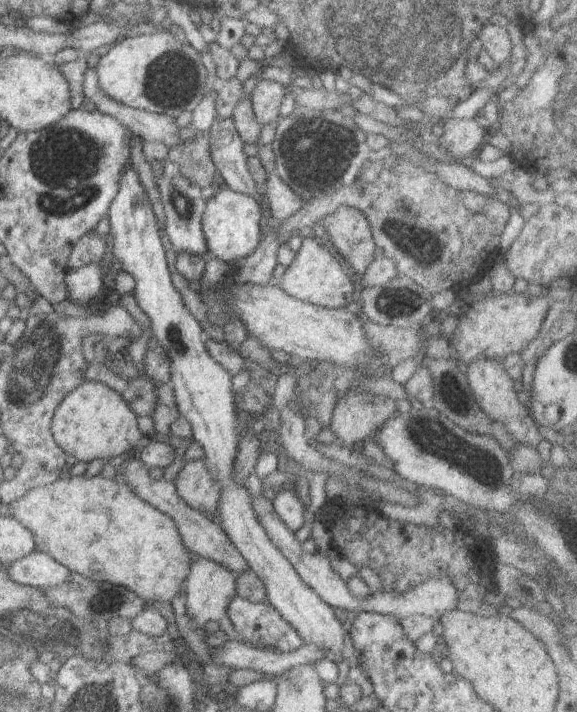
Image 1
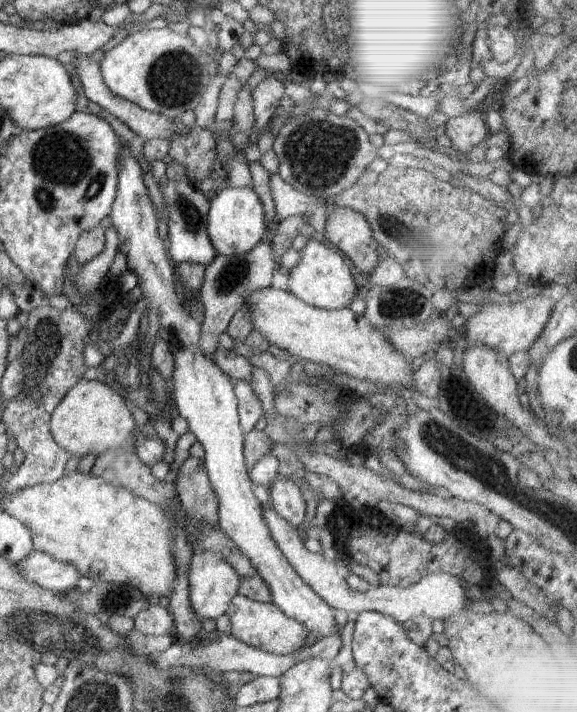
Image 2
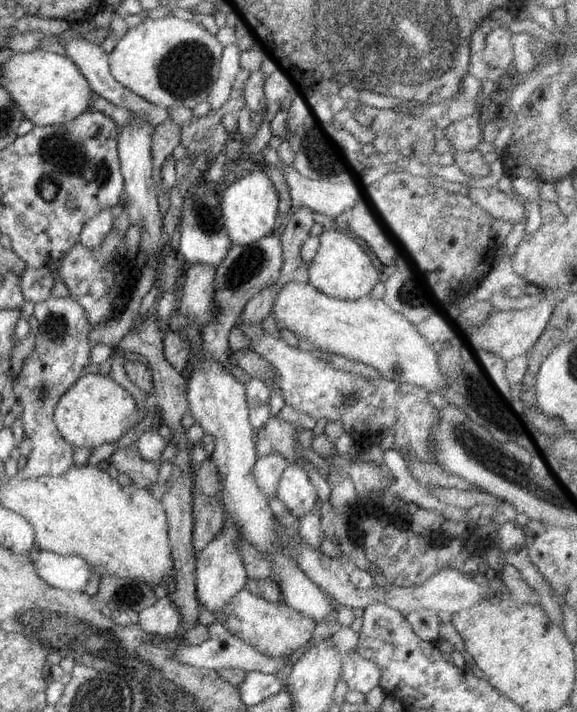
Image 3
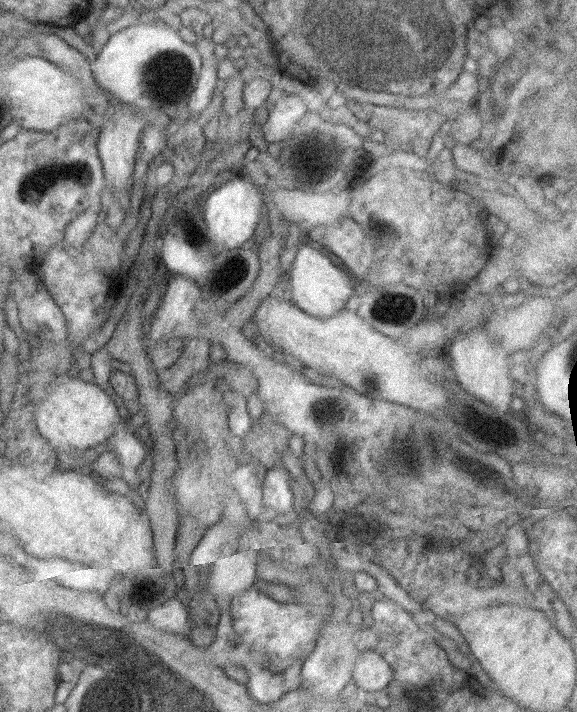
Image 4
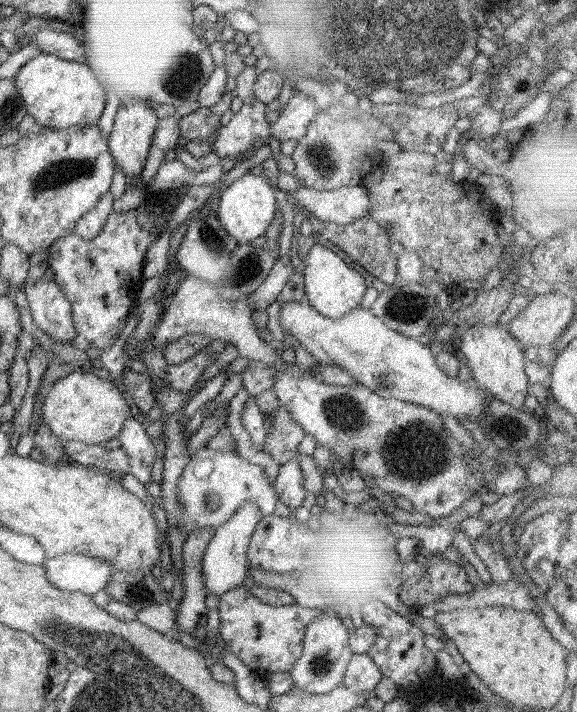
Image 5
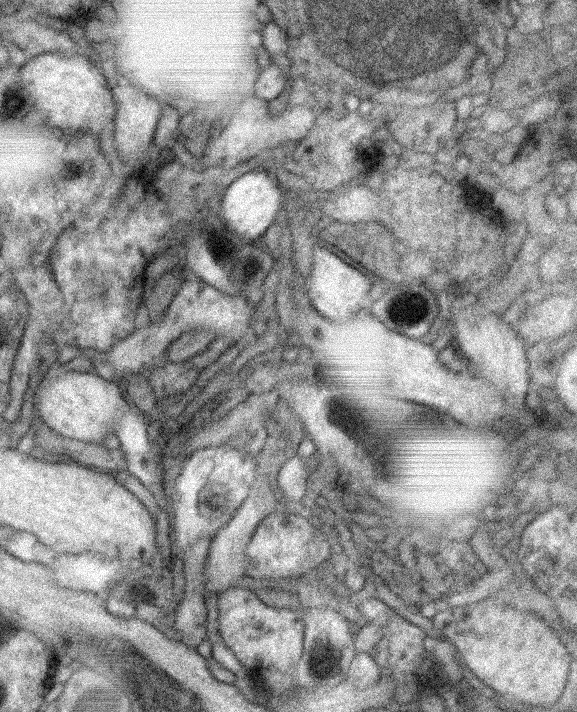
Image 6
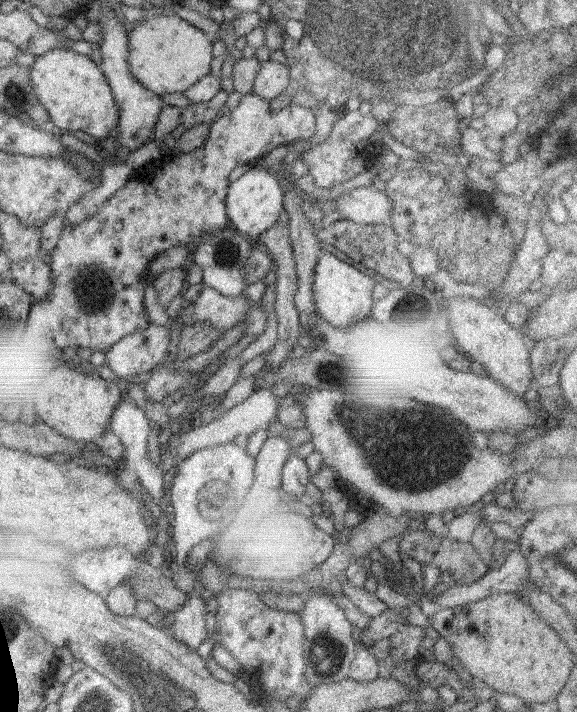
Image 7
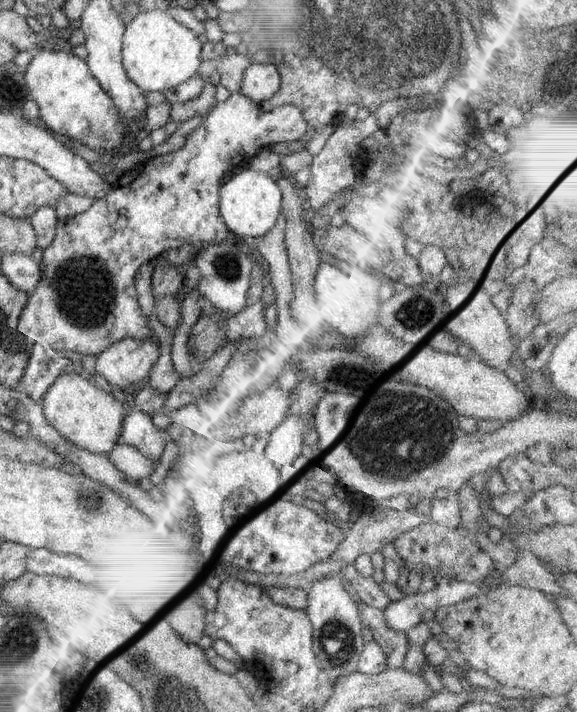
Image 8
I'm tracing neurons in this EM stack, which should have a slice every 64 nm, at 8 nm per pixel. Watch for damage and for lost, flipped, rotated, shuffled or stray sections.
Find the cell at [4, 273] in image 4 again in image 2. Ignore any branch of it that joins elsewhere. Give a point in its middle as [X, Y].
[1, 307]

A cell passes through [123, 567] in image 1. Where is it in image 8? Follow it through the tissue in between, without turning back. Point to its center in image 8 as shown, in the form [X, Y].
[40, 507]

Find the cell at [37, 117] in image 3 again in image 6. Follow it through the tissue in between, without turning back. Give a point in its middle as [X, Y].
[70, 92]

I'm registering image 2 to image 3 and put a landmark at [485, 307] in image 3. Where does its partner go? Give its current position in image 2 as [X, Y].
[495, 299]

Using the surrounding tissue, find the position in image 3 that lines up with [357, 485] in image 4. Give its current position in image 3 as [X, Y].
[379, 474]

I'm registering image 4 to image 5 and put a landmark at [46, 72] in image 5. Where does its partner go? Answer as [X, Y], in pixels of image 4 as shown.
[35, 74]

